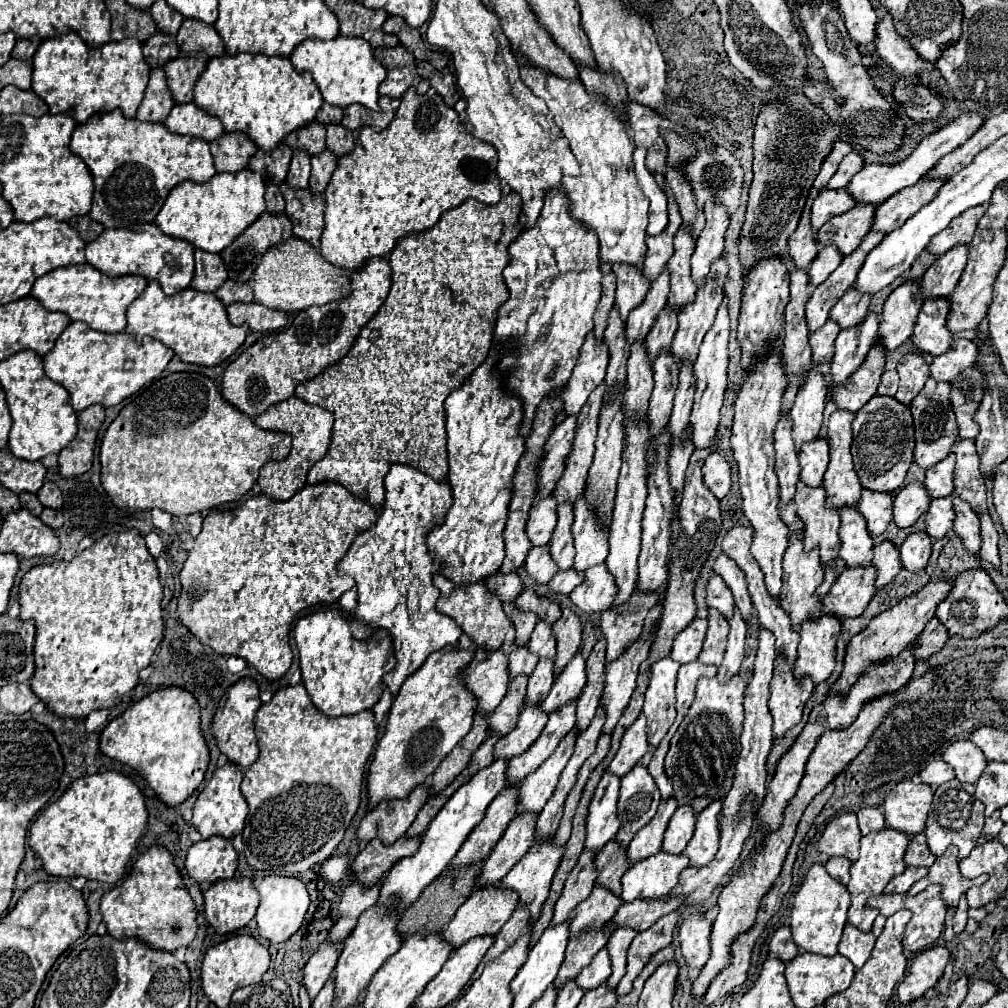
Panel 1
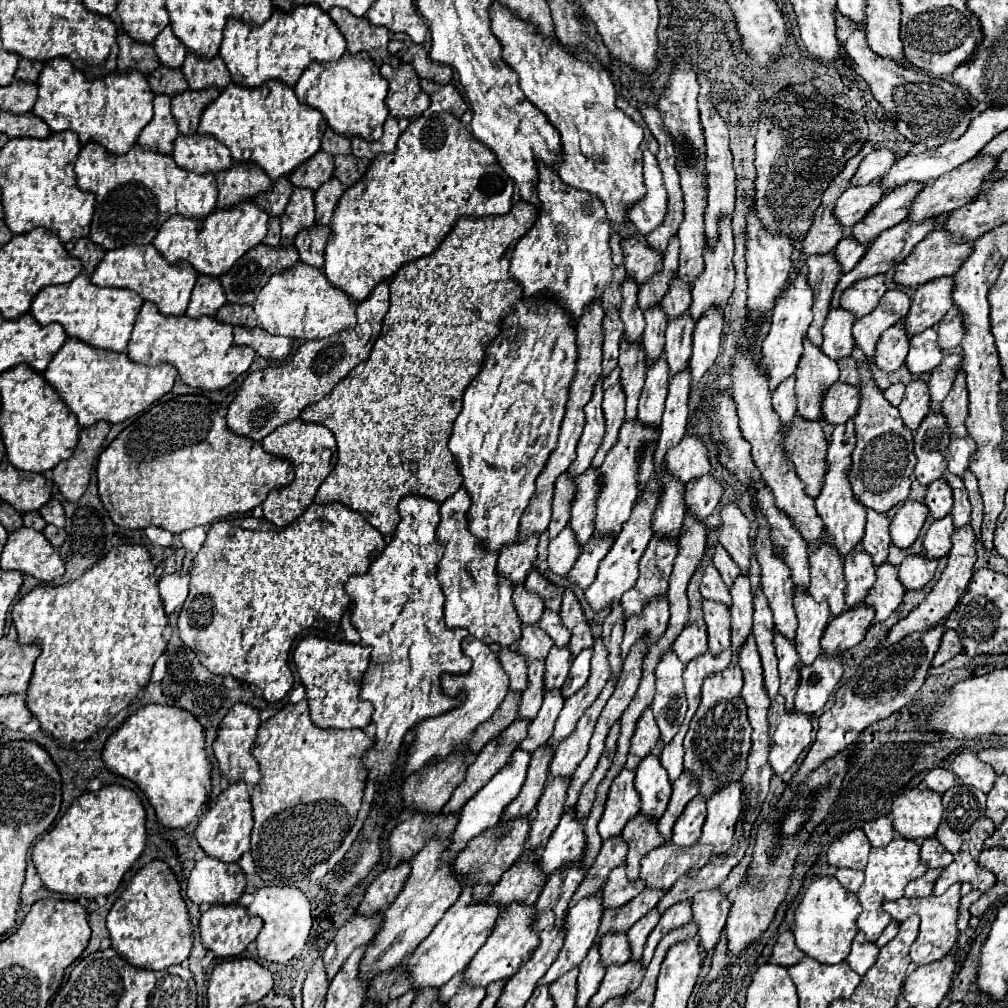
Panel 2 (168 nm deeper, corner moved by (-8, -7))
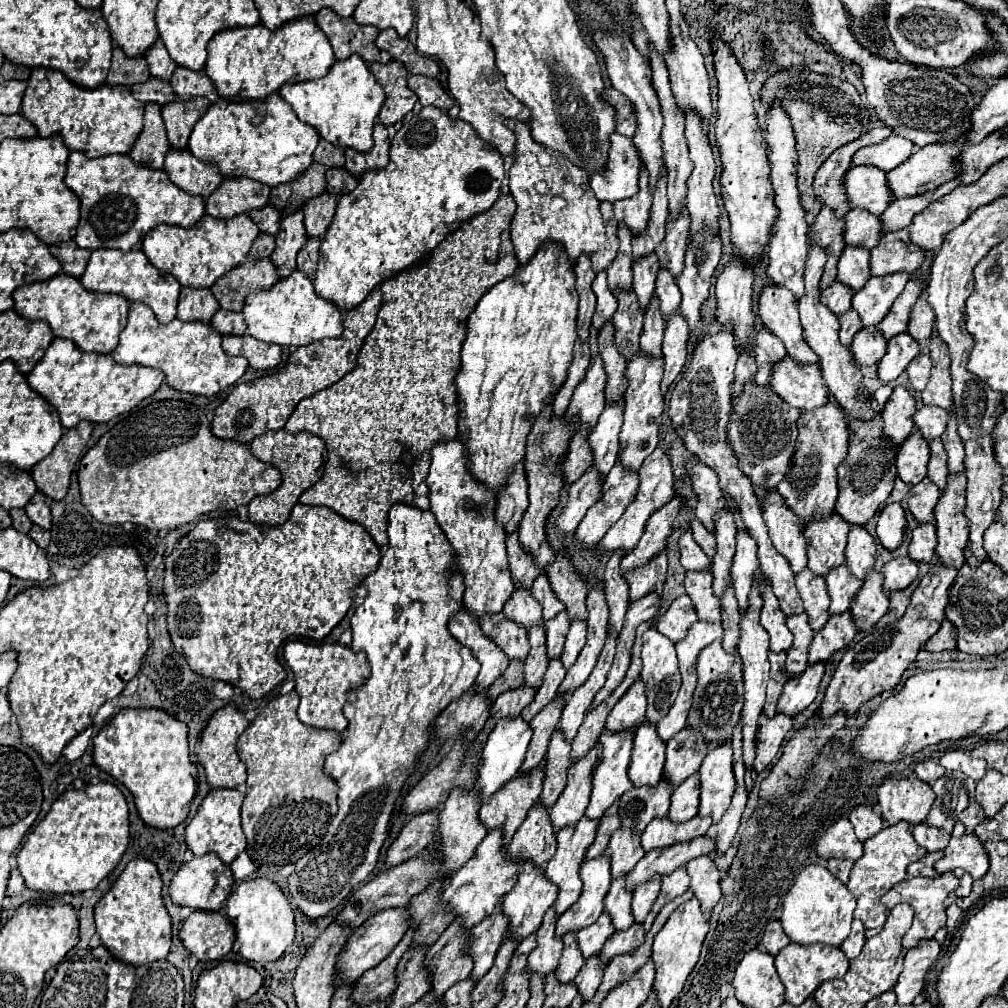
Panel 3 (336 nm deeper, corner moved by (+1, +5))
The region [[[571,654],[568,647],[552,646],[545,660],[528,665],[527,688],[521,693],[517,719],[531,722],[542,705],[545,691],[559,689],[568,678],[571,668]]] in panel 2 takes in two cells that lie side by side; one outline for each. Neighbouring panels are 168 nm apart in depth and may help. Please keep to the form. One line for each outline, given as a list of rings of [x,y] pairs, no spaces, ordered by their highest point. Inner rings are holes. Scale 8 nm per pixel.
[[[552,646],[545,659],[543,676],[545,691],[560,690],[566,678],[568,678],[571,662],[571,654],[568,647]]]
[[[545,660],[530,662],[528,665],[527,688],[521,693],[520,705],[518,706],[517,719],[531,722],[542,705],[545,695],[544,686]]]

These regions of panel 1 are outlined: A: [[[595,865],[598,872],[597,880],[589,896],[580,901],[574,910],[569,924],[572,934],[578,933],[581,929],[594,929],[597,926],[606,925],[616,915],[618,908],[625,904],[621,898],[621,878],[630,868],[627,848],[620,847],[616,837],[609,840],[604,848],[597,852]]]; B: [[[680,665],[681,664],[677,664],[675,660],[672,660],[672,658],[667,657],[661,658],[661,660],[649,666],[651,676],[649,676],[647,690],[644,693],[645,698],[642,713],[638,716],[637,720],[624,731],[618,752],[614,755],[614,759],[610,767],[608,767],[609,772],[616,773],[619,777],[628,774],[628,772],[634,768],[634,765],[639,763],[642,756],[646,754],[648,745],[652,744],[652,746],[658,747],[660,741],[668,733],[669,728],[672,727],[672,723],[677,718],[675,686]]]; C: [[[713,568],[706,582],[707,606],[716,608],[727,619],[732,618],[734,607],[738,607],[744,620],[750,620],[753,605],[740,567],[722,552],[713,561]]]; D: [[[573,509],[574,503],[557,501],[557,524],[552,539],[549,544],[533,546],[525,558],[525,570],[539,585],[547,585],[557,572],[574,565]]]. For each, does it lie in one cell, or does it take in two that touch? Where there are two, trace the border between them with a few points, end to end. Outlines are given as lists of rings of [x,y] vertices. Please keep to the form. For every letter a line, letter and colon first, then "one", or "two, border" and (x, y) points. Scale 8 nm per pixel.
A: two, border (596, 883), (604, 885), (615, 895), (620, 896)
B: two, border (642, 713), (646, 718), (646, 740), (649, 743)
C: two, border (713, 571), (720, 576), (731, 592), (735, 606)
D: two, border (549, 544), (551, 559), (559, 570)

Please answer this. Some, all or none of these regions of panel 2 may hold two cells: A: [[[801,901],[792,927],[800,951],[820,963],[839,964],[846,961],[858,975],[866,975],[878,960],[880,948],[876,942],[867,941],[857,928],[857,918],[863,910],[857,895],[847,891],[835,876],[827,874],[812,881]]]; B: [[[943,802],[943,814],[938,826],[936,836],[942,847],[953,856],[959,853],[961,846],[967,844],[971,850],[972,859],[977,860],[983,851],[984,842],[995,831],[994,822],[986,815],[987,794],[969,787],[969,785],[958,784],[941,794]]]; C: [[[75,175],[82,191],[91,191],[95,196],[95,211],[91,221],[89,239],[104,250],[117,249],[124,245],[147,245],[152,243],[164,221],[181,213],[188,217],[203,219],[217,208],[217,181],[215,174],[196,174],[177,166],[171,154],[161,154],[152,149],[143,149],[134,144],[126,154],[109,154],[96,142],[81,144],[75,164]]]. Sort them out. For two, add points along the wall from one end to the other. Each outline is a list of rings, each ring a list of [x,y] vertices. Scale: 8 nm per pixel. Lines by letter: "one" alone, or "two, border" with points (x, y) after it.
A: two, border (858, 930), (851, 941), (850, 950), (845, 960)
B: one
C: one

